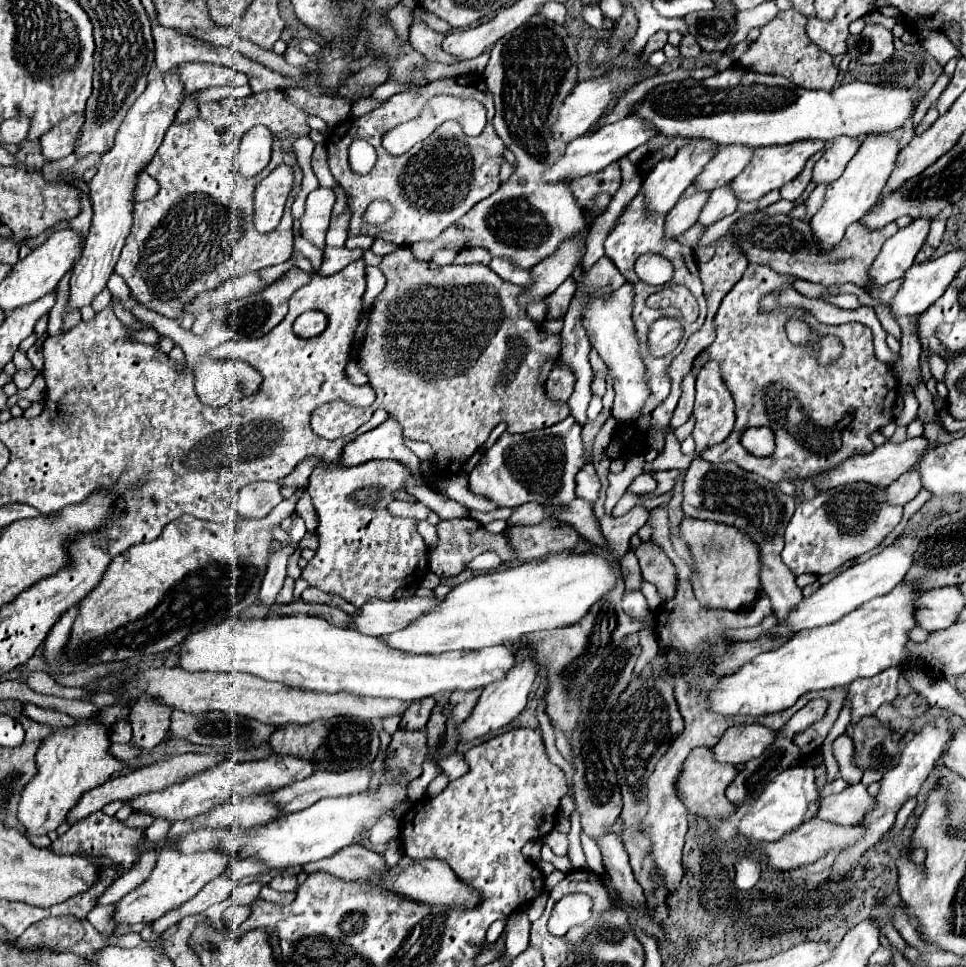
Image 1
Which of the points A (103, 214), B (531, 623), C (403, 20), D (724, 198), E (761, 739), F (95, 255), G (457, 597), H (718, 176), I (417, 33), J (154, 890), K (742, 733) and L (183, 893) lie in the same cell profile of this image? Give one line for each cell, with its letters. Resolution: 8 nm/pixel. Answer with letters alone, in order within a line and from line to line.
A F
B G
C
D
E K
H
I
J L

